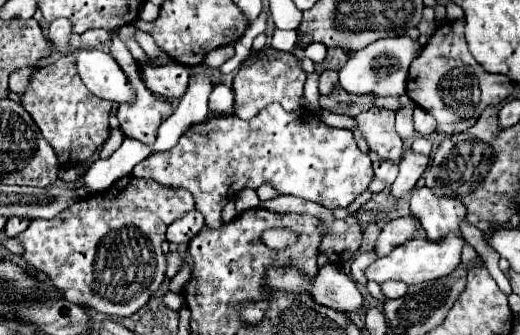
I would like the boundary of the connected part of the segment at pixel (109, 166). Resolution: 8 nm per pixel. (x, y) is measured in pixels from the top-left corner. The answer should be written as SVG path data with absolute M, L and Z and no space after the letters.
M125 138L123 144L113 152L111 158L107 160L95 160L87 174L85 174L85 188L93 194L99 194L103 190L107 190L113 182L117 182L119 178L125 178L131 174L133 166L139 164L141 160L145 160L151 154L151 148L143 142Z

